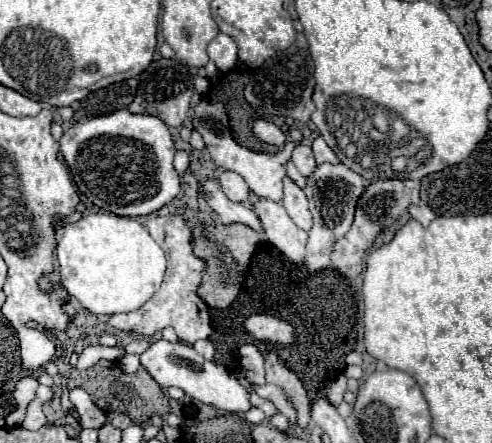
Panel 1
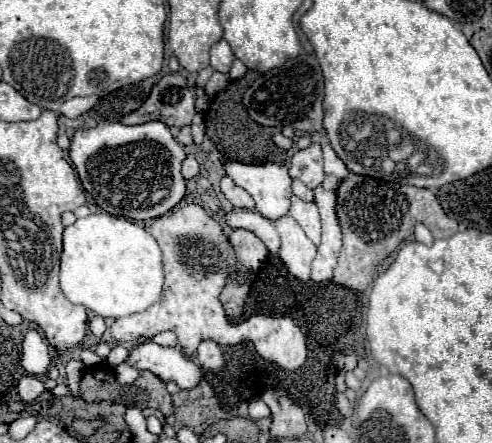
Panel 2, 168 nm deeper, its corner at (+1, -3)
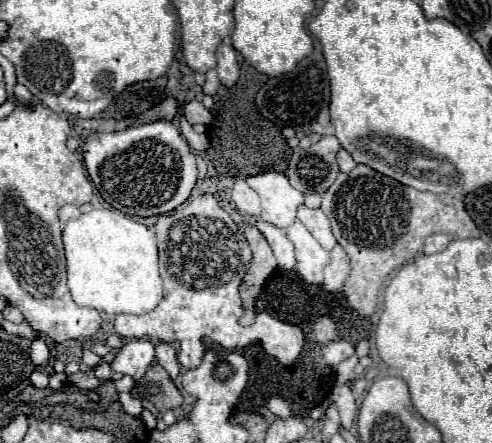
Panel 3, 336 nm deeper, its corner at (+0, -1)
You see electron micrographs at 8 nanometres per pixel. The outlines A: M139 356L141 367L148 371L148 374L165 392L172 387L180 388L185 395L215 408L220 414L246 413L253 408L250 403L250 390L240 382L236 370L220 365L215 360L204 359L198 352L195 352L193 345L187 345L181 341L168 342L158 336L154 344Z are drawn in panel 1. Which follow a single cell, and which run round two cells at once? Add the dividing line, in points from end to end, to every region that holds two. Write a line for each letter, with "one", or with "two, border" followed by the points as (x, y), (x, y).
A: one

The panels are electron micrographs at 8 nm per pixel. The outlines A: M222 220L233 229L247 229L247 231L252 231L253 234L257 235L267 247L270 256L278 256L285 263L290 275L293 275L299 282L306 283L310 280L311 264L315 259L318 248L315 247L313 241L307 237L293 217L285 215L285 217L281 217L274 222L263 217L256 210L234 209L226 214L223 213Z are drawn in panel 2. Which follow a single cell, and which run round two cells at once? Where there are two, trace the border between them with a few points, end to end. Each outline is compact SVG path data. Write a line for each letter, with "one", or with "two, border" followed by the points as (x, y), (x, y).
A: two, border (274, 222), (275, 230), (281, 241), (278, 255)

